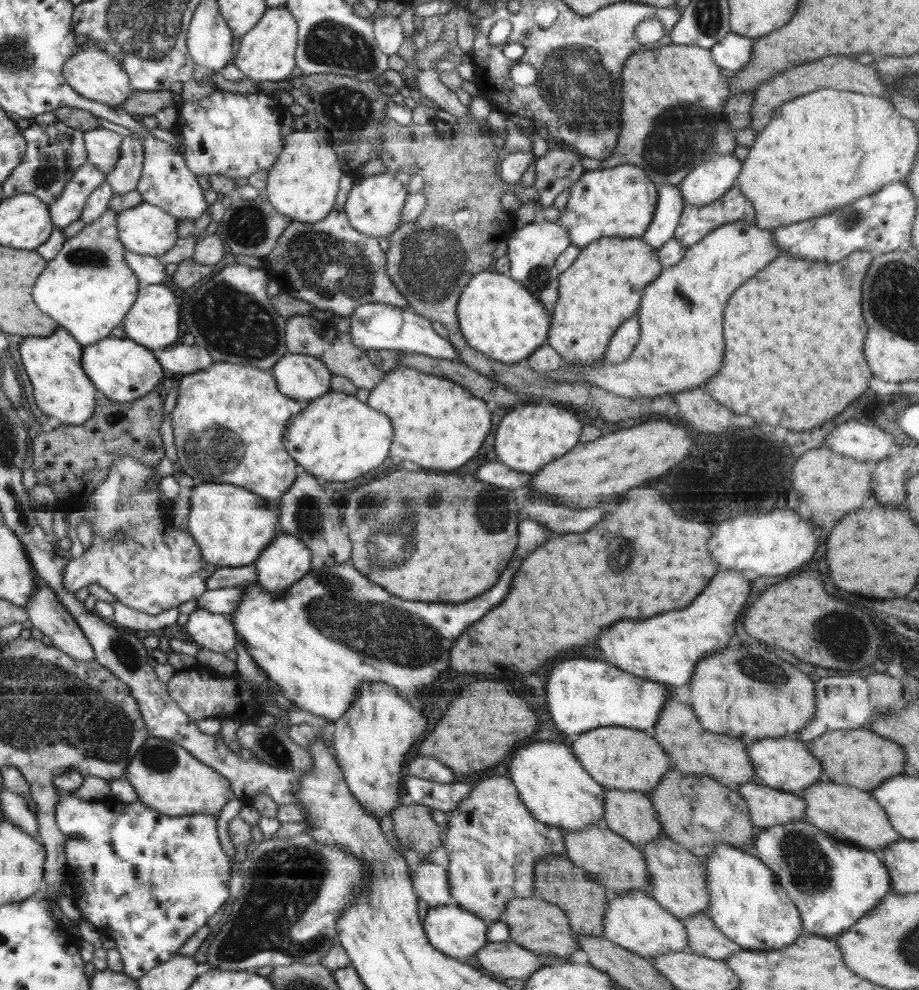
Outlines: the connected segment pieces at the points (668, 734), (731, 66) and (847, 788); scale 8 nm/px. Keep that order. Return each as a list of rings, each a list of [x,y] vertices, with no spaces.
[[[689,684],[674,685],[667,689],[669,699],[663,706],[655,730],[656,740],[670,756],[670,764],[686,775],[708,775],[729,789],[738,789],[741,784],[755,782],[755,770],[747,746],[734,736],[707,731],[700,724],[693,708],[688,705],[691,697]]]
[[[728,33],[709,50],[714,62],[720,69],[738,72],[748,65],[752,55],[754,40],[738,33]]]
[[[820,780],[804,790],[800,796],[806,803],[804,820],[826,831],[838,841],[880,853],[889,844],[900,839],[882,805],[868,791],[849,784]]]

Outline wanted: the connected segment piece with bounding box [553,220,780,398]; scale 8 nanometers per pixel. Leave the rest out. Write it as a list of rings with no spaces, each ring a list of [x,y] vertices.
[[[739,220],[709,232],[694,246],[687,247],[678,264],[663,269],[644,289],[638,310],[639,341],[626,360],[587,373],[562,367],[555,370],[554,380],[587,383],[628,398],[658,398],[698,388],[722,366],[722,316],[728,298],[740,284],[756,276],[778,256],[773,231],[761,229],[752,222]]]

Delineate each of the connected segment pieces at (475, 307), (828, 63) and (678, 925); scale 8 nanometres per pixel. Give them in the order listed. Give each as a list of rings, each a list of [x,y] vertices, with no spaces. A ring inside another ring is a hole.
[[[479,272],[461,292],[457,302],[459,329],[466,342],[489,359],[506,364],[528,358],[539,346],[548,342],[551,316],[545,306],[524,285],[510,275]]]
[[[828,56],[816,62],[807,63],[763,82],[754,91],[754,101],[751,108],[751,124],[753,133],[758,134],[777,115],[777,108],[796,99],[798,96],[810,94],[823,88],[835,88],[840,91],[860,92],[865,95],[886,97],[887,88],[883,80],[876,74],[874,68],[868,68],[856,60],[846,56]]]
[[[635,888],[609,900],[603,925],[606,939],[647,960],[669,952],[688,950],[688,935],[682,920],[662,908],[644,889]]]

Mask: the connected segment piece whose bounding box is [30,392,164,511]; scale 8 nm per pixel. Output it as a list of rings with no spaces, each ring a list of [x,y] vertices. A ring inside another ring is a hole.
[[[156,392],[138,398],[133,402],[116,402],[104,396],[97,400],[97,410],[85,423],[63,424],[54,432],[39,434],[32,442],[30,466],[36,472],[37,484],[46,484],[53,488],[57,496],[58,508],[70,511],[72,502],[82,506],[93,490],[106,478],[109,466],[116,458],[128,455],[136,457],[145,465],[157,470],[158,460],[164,456],[164,446],[160,440],[160,422],[162,422],[162,397]]]

